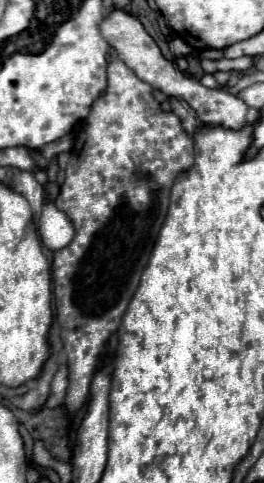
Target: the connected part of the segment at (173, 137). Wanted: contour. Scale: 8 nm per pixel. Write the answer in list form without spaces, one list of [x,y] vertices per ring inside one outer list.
[[[110,49],[106,91],[92,103],[90,115],[86,117],[84,145],[76,159],[70,159],[66,167],[66,179],[60,185],[60,195],[54,201],[54,205],[70,219],[76,229],[70,245],[54,251],[56,271],[52,261],[56,319],[62,331],[64,351],[68,355],[68,391],[62,407],[70,415],[74,415],[84,405],[98,355],[106,339],[120,327],[122,313],[126,313],[126,305],[138,287],[142,269],[146,267],[158,231],[168,213],[170,189],[178,177],[178,171],[188,171],[192,165],[194,139],[188,137],[180,119],[174,113],[162,111],[160,103],[152,97],[152,87],[140,81],[136,73],[118,59],[116,51]]]

